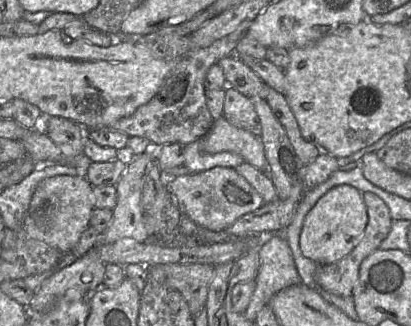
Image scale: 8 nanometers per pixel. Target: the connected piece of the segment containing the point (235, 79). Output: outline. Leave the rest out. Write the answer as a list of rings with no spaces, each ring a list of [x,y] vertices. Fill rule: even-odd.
[[[236,55],[220,59],[217,64],[223,69],[226,84],[243,95],[266,99],[266,85],[263,80]]]

